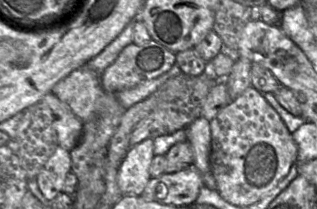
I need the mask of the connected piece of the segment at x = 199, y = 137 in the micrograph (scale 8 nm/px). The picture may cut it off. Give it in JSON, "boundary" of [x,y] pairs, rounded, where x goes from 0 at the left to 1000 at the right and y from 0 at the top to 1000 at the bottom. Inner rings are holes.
{"boundary":[[[628,560],[584,617],[590,632],[590,670],[599,679],[612,732],[609,789],[634,828],[644,890],[666,909],[685,909],[685,876],[662,785],[662,579],[644,560]]]}

